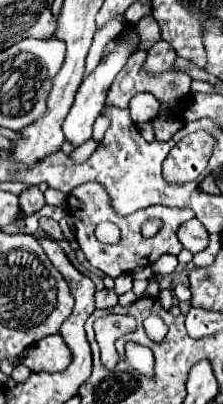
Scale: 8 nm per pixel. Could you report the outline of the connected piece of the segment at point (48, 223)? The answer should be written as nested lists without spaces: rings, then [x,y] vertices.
[[[40,218],[40,228],[42,228],[52,240],[56,240],[56,242],[64,240],[64,234],[62,234],[58,222],[54,222],[52,218]]]

